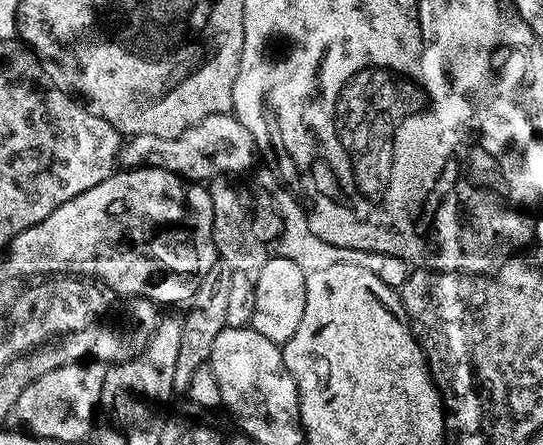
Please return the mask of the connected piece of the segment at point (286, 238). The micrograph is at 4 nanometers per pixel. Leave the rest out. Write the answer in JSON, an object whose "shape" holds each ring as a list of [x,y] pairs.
{"shape":[[[267,169],[258,175],[258,183],[274,198],[274,207],[278,210],[278,215],[282,218],[282,232],[278,235],[277,254],[283,255],[288,261],[296,261],[300,269],[307,273],[316,269],[325,269],[331,265],[360,265],[360,269],[376,270],[382,265],[382,255],[372,253],[364,249],[344,249],[340,245],[328,245],[328,241],[320,241],[316,233],[308,225],[308,214],[304,210],[303,204],[283,184],[273,170]]]}

